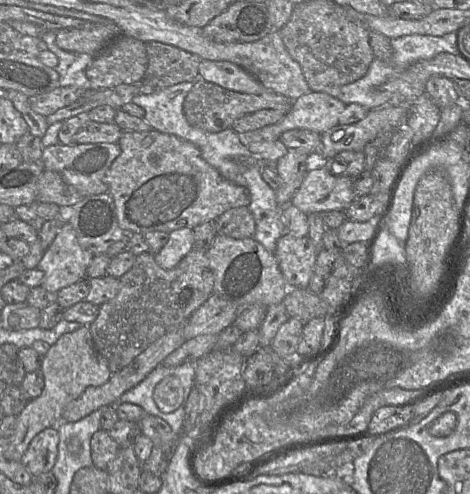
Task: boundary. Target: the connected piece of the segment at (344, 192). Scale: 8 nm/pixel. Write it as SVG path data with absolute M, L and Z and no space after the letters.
M314 163L290 203L306 215L345 210L355 199L353 182L350 177L334 176L322 164Z

